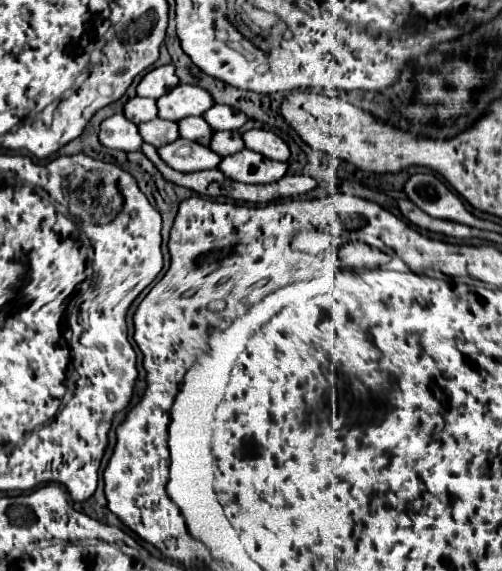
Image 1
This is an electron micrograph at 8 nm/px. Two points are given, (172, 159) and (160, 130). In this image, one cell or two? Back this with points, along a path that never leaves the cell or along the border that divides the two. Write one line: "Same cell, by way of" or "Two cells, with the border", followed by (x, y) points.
Two cells, with the border (158, 148), (163, 147), (164, 145), (168, 145), (168, 143), (173, 143), (174, 141), (177, 141), (180, 138)

